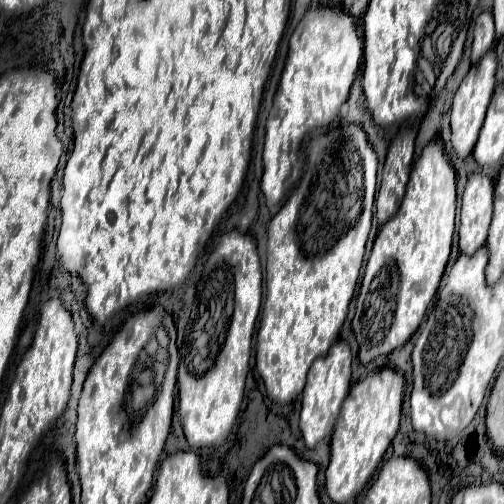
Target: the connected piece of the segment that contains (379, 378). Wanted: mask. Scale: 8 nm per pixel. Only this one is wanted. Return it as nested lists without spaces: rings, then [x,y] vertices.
[[[385,367],[377,373],[369,373],[367,377],[359,379],[337,419],[333,439],[331,439],[331,461],[327,467],[327,495],[333,503],[345,503],[359,495],[359,491],[367,485],[373,471],[381,463],[387,447],[391,445],[393,437],[399,429],[401,405],[403,405],[403,391],[405,379],[401,373]]]

